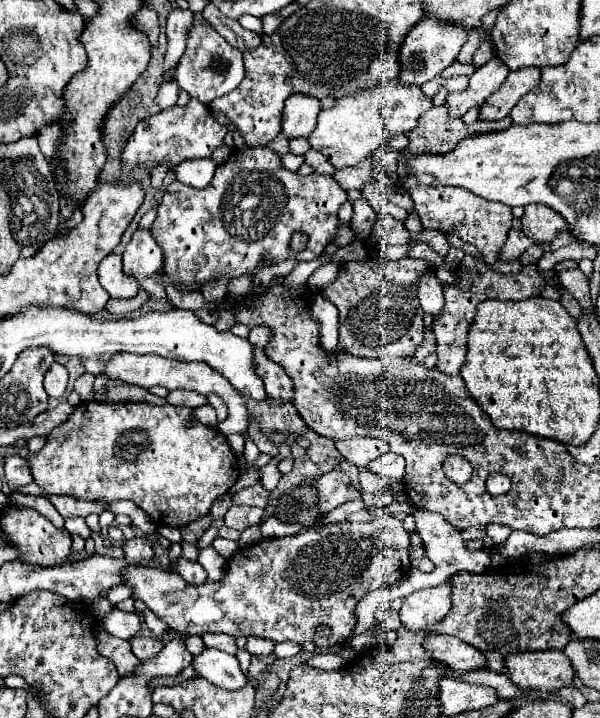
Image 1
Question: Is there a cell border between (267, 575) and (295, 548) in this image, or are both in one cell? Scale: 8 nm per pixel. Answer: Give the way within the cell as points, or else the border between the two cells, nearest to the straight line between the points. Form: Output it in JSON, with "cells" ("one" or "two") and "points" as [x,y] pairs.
{"cells":"one","points":[[284,563]]}

